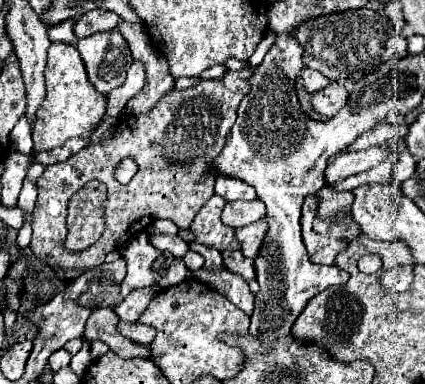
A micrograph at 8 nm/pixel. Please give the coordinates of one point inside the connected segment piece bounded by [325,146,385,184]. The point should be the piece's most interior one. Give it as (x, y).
(343, 165)

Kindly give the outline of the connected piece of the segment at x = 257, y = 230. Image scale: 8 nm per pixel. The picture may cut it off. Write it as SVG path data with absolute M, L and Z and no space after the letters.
M261 218L253 224L247 224L243 228L235 230L235 236L241 244L241 252L247 258L255 258L259 254L259 246L263 246L263 238L267 236L267 220Z

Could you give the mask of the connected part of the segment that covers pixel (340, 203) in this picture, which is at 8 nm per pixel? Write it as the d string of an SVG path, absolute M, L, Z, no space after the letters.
M323 186L317 194L317 218L337 222L339 214L351 212L351 202L355 200L353 190L337 192L331 186Z

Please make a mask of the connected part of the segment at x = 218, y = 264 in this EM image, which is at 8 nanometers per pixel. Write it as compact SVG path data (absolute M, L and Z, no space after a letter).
M189 244L189 248L203 254L203 258L205 258L203 268L207 268L207 270L223 270L223 258L221 258L221 254L215 248L201 246L201 244Z

